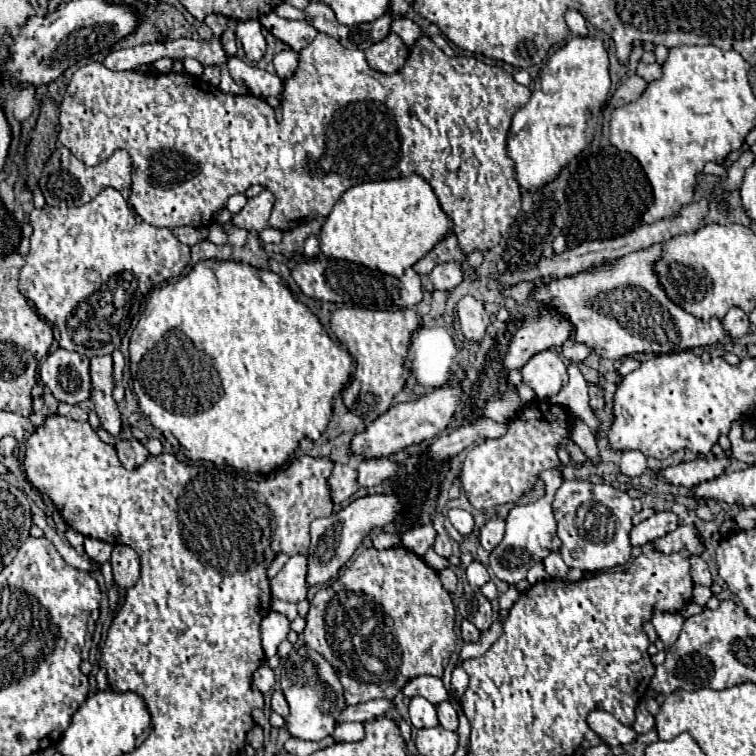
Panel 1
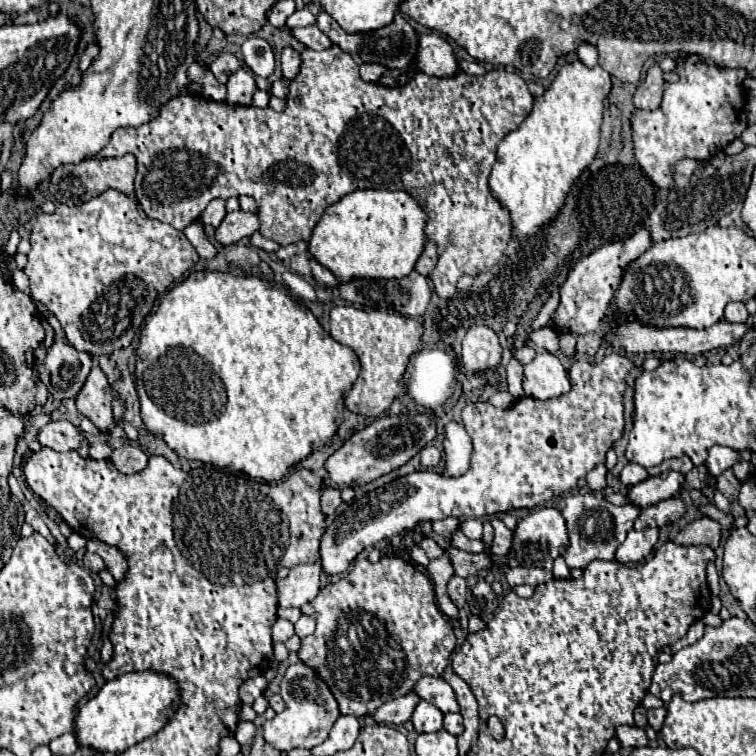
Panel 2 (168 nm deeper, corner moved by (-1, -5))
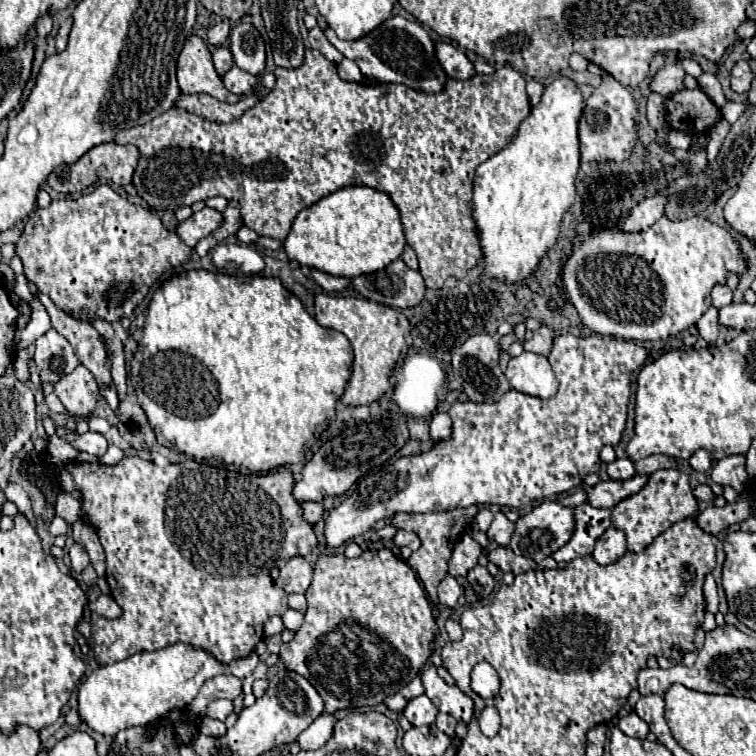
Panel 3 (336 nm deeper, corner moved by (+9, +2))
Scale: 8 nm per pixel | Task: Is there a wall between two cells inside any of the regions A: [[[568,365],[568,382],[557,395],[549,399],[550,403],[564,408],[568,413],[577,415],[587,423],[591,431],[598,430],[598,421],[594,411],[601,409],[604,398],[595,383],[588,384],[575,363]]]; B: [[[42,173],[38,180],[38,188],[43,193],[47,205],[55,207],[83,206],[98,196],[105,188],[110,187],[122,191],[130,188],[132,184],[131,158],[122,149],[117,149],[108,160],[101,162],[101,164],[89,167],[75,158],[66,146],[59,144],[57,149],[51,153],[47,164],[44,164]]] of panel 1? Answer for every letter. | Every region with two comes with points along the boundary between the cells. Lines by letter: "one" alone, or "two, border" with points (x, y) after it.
A: two, border (588, 384), (589, 404), (593, 411)
B: one

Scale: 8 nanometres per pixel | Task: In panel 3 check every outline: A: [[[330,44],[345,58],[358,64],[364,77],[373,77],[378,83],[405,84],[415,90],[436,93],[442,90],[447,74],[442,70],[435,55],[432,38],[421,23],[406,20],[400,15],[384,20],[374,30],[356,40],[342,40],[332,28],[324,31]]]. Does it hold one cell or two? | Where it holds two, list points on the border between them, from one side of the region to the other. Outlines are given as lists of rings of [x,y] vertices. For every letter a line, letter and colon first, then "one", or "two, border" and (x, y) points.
A: one

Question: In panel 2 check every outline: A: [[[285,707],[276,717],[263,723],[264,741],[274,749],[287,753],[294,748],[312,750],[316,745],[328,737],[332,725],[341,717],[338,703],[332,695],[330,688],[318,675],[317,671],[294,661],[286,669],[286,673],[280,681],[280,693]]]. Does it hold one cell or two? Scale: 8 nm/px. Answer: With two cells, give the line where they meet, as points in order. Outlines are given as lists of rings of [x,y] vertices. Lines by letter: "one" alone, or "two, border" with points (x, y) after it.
A: one

